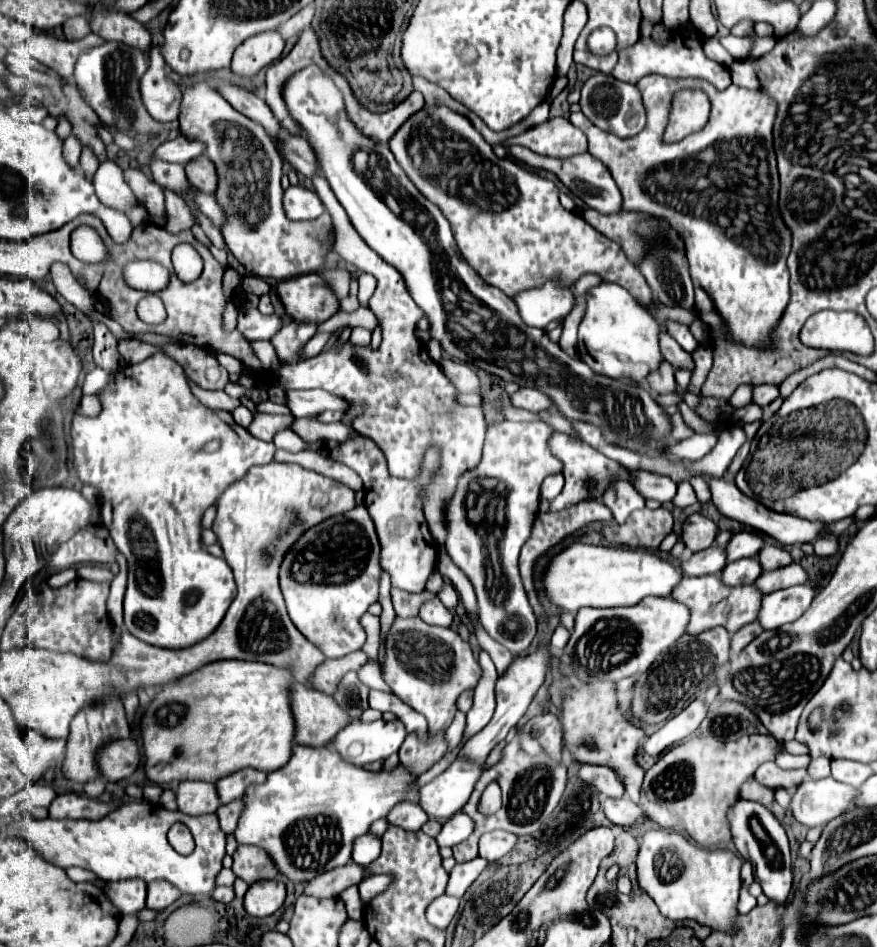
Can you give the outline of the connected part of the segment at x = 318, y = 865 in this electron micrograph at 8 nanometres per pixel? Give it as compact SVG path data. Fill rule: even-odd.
M294 745L292 759L284 767L268 773L264 783L250 785L250 789L246 789L242 797L244 809L234 829L234 837L240 845L256 845L270 853L270 859L274 861L274 865L278 865L278 871L284 875L284 879L292 883L308 883L318 877L318 873L346 865L352 855L352 841L358 835L368 833L370 825L376 819L386 817L398 801L418 801L418 789L412 787L414 779L416 777L410 777L410 773L404 771L402 765L398 765L390 773L372 773L362 767L350 765L328 747Z

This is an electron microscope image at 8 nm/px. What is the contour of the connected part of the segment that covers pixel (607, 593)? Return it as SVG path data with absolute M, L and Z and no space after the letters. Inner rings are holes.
M574 543L556 555L544 575L544 587L552 603L576 613L582 607L626 607L638 605L644 597L670 597L682 581L682 569L662 559L656 551L614 545Z

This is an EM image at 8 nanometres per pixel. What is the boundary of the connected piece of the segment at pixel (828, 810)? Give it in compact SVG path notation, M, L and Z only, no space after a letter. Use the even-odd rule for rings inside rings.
M806 777L790 801L790 811L794 819L806 827L826 825L834 817L854 807L856 789L842 785L832 777L810 779Z

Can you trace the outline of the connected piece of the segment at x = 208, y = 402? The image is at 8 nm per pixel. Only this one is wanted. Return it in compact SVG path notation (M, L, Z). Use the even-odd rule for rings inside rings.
M187 379L187 381L192 393L199 399L202 404L210 407L211 409L232 412L236 407L240 405L239 399L230 397L223 390L203 390L192 380Z

